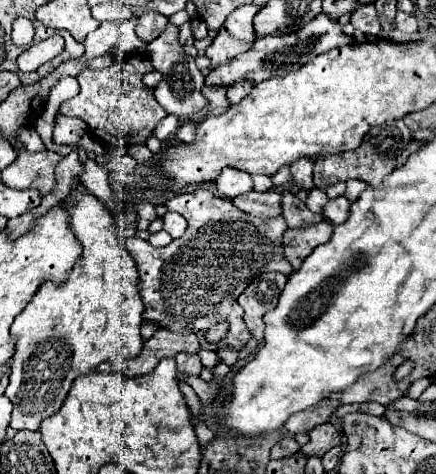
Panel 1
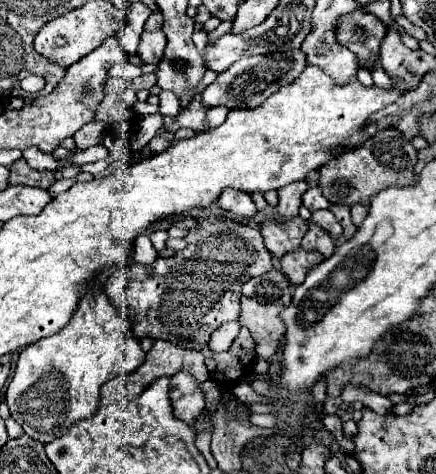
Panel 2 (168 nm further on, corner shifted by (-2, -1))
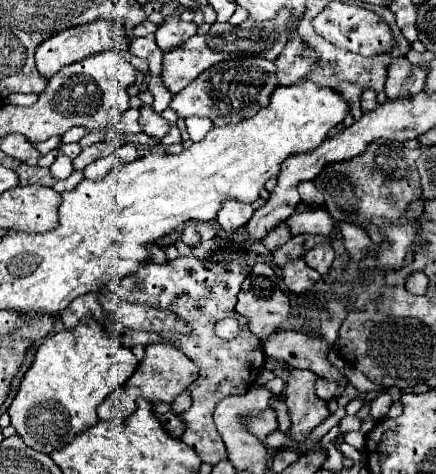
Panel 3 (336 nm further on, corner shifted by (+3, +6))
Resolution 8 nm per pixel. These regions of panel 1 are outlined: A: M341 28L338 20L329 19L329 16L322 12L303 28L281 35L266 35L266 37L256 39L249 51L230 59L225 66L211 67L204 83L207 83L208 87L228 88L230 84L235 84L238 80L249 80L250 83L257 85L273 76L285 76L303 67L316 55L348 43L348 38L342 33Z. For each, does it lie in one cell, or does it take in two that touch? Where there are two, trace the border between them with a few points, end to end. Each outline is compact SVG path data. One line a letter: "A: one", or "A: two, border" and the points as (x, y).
A: one

